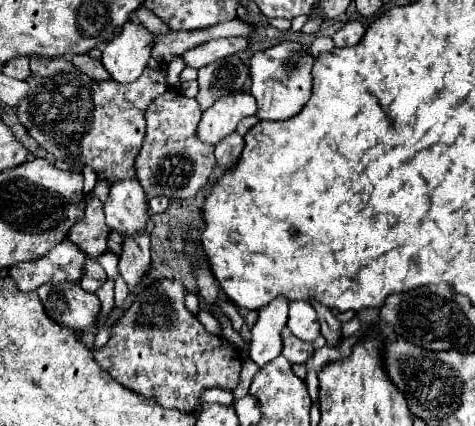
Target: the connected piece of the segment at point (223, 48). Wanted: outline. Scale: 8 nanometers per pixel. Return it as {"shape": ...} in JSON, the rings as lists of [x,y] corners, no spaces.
{"shape":[[[235,36],[235,38],[217,38],[217,40],[209,40],[201,46],[195,48],[195,68],[207,66],[217,58],[229,56],[229,54],[237,54],[241,50],[245,50],[249,44],[247,38]]]}

